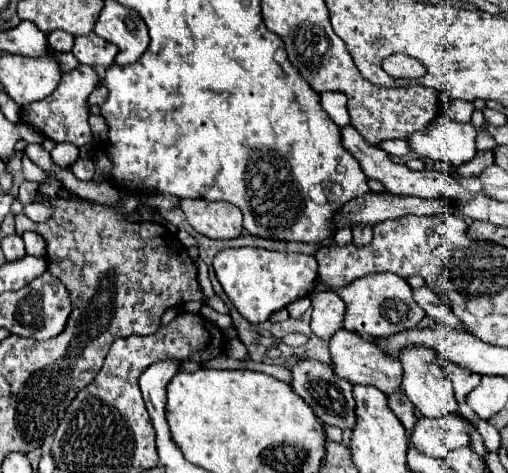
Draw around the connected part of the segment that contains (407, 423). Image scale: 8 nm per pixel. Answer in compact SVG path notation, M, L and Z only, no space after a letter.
M395 393L395 395L389 395L389 407L399 417L399 421L403 423L403 427L407 431L411 431L413 425L415 425L415 415L413 415L411 401L403 393Z

